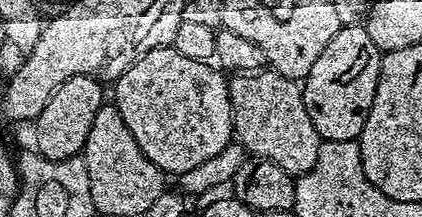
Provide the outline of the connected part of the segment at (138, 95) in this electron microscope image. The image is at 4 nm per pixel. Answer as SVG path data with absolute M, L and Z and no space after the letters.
M171 47L155 49L147 53L144 57L137 59L123 75L117 77L114 82L114 88L116 88L114 103L118 107L122 119L126 121L126 127L130 127L130 135L134 135L134 139L138 143L140 150L146 155L146 159L150 159L150 163L158 166L161 173L165 175L171 175L171 173L179 175L190 171L190 167L198 167L198 163L206 163L206 159L211 159L214 155L218 155L218 151L222 151L222 147L226 147L233 140L234 134L232 131L230 99L228 98L228 81L225 74L211 64L195 61L194 59L186 59L186 55L178 55L178 51Z

